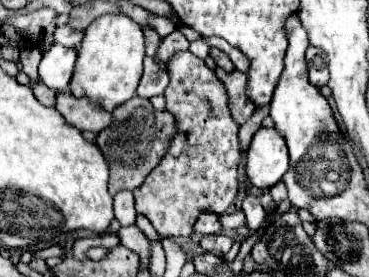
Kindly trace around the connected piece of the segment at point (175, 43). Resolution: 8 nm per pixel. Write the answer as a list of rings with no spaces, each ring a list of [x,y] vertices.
[[[175,30],[169,36],[161,38],[161,44],[159,44],[159,50],[157,50],[157,58],[161,62],[167,62],[167,58],[173,56],[177,50],[187,50],[187,48],[189,48],[187,38],[179,30]]]

